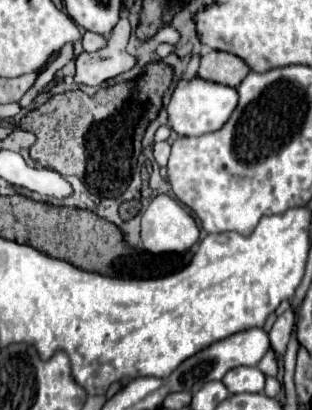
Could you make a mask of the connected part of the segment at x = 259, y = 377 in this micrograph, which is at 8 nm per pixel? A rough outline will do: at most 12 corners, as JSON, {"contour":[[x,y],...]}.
{"contour":[[236,367],[222,379],[230,393],[262,393],[258,367]]}

